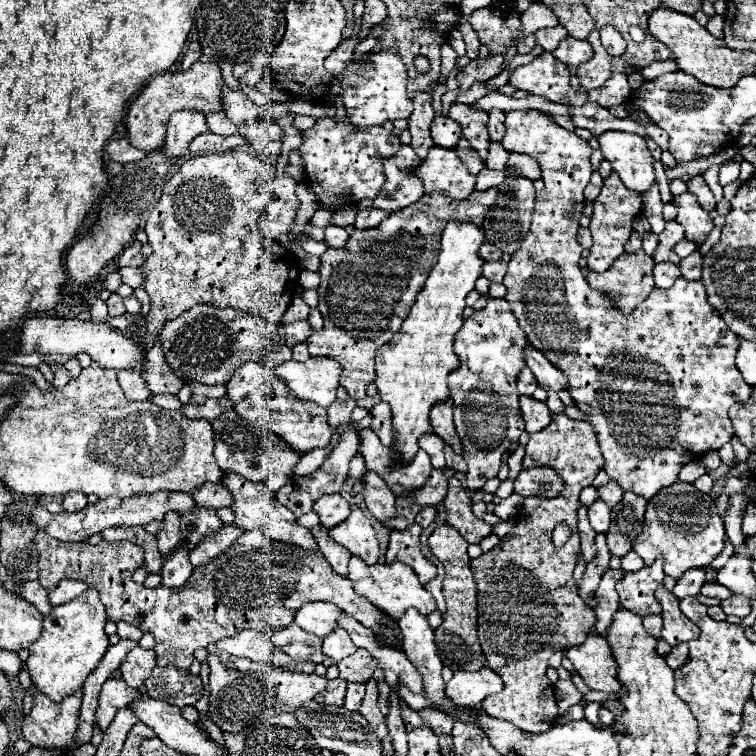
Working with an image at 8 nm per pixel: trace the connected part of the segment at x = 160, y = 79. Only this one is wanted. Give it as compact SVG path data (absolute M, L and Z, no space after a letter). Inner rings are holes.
M196 62L186 72L166 72L160 76L154 76L148 86L136 96L136 100L128 106L126 114L126 130L128 140L134 148L140 148L144 152L154 152L164 146L166 140L166 124L170 116L178 110L196 110L204 116L210 112L222 110L222 90L224 90L224 78L220 74L220 66L214 62Z

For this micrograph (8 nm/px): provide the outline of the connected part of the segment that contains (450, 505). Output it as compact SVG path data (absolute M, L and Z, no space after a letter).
M450 478L448 494L442 504L446 508L446 524L454 526L468 544L478 544L484 536L492 532L490 524L472 514L470 496L458 478Z

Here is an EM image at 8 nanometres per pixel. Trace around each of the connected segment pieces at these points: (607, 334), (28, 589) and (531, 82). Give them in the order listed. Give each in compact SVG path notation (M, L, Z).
M514 110L506 114L506 134L502 140L506 150L516 150L532 156L542 170L544 188L536 192L532 226L520 250L512 254L504 276L506 300L530 344L544 352L568 376L568 392L590 418L598 434L598 444L604 456L606 474L616 480L622 490L630 490L650 500L658 490L676 482L680 468L708 450L718 450L732 436L728 408L734 402L748 400L752 388L744 382L734 364L740 338L724 324L706 300L702 282L690 282L680 276L670 288L654 288L630 316L614 310L604 292L592 290L580 272L582 246L576 240L580 216L584 210L582 190L586 188L592 166L592 148L588 140L558 126L552 116L540 110Z
M24 582L24 584L20 584L20 594L28 602L32 602L40 610L42 616L48 616L52 612L52 606L48 604L48 598L46 598L48 590L42 588L38 582Z
M546 50L540 56L536 56L530 64L512 70L510 84L560 104L580 106L588 100L586 90L578 90L570 84L568 66L560 64L560 60L556 60L554 54Z

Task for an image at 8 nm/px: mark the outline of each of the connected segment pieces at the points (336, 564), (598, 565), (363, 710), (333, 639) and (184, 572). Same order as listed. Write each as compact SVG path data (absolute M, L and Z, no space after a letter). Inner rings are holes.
M320 524L320 526L314 526L312 528L312 534L314 534L314 540L318 542L318 546L320 546L320 552L324 554L324 558L330 562L330 566L332 566L332 570L336 572L336 574L342 574L342 576L346 576L346 566L348 566L348 560L350 560L350 552L344 548L344 546L340 546L340 544L336 544L332 538L330 538L330 532Z
M598 534L596 536L596 558L592 558L586 564L586 572L584 572L582 580L578 582L578 590L580 590L582 598L588 598L596 592L596 588L602 580L602 574L608 570L608 562L610 562L610 550L606 544L606 536Z
M368 680L366 684L366 696L358 708L358 712L368 720L368 724L374 728L374 734L384 740L388 730L386 730L386 724L384 724L384 716L378 708L378 686L376 686L376 680Z
M336 628L334 632L330 632L324 642L322 642L322 652L326 656L330 656L334 662L340 662L342 658L350 656L352 652L356 652L356 646L352 644L348 632L344 628Z
M178 548L170 554L162 568L162 586L166 588L180 588L192 574L192 564L188 560L188 548Z

